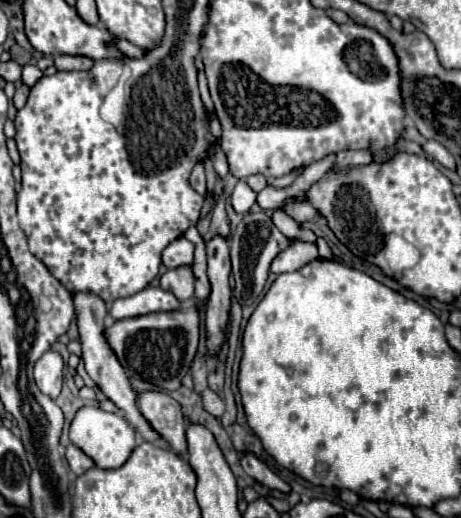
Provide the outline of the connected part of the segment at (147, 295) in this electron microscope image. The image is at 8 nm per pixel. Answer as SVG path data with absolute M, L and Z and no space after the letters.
M148 286L134 296L116 300L110 308L110 314L116 320L122 320L130 316L142 316L142 314L152 314L152 312L170 312L178 308L180 308L180 302L172 292Z

